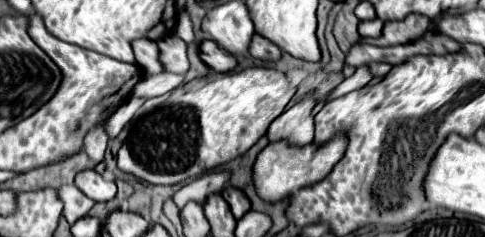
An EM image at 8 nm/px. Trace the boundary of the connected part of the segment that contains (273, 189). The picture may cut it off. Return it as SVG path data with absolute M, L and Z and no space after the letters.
M336 135L330 143L326 143L322 147L318 147L316 143L310 143L304 147L290 147L284 141L270 143L260 151L260 155L256 157L256 163L252 167L254 189L256 189L258 197L266 203L282 201L292 191L322 181L328 175L328 171L342 159L344 149L346 149L346 137L344 135Z

